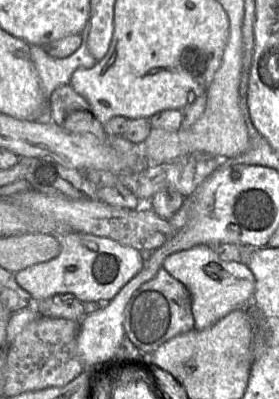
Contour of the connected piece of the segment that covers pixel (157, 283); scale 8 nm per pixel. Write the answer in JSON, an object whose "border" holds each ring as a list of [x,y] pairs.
{"border":[[[164,268],[144,283],[131,297],[123,320],[125,335],[144,354],[151,354],[171,338],[195,329],[188,289]]]}

